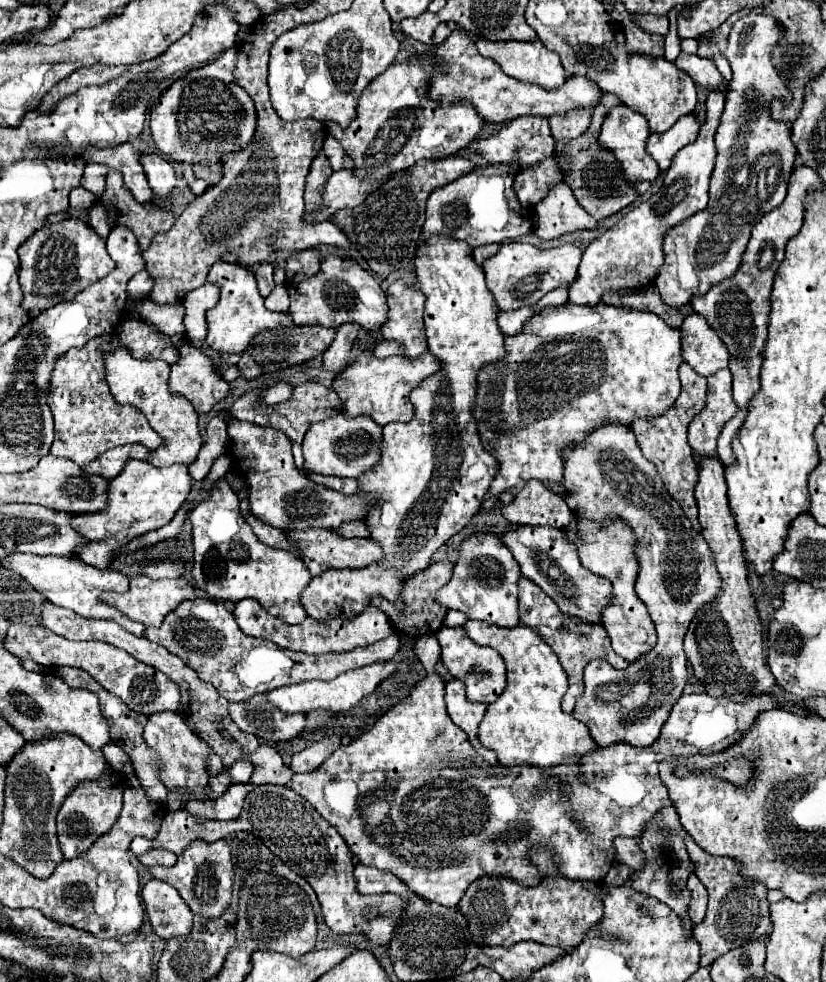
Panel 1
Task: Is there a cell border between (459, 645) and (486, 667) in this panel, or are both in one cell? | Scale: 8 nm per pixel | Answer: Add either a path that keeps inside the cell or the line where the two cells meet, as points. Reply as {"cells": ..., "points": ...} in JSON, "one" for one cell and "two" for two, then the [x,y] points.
{"cells":"one","points":[[475,652]]}

